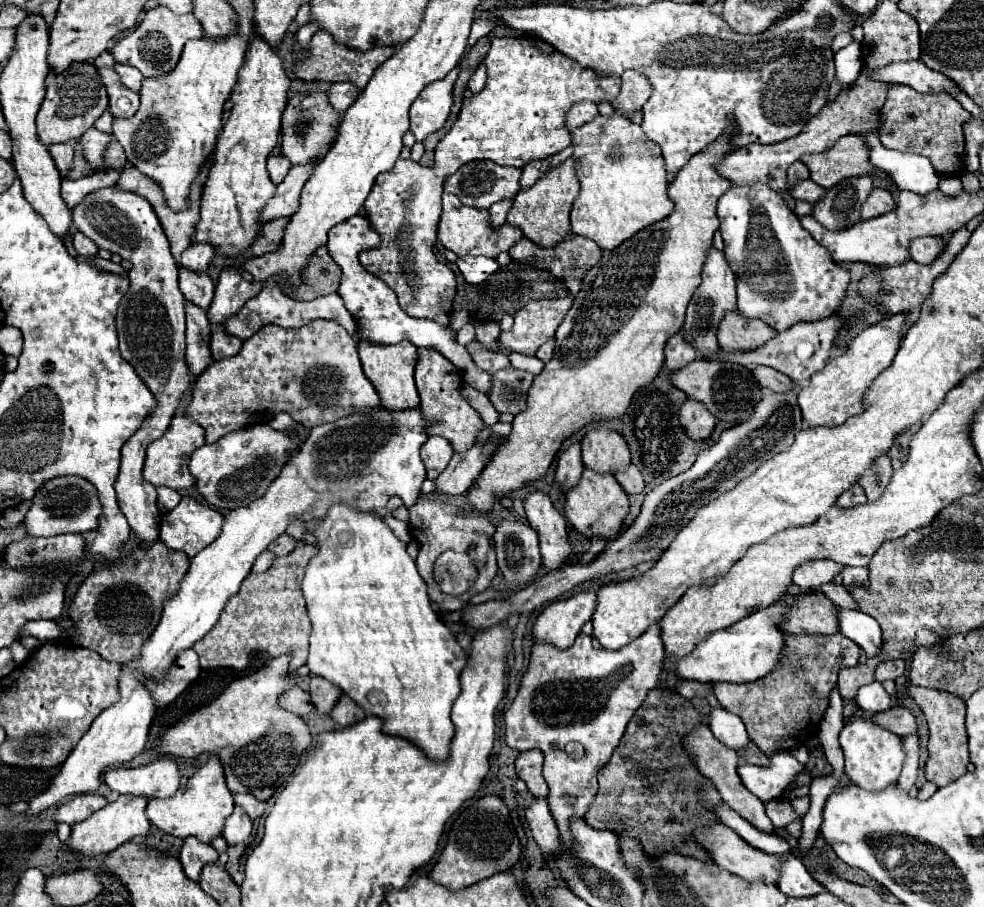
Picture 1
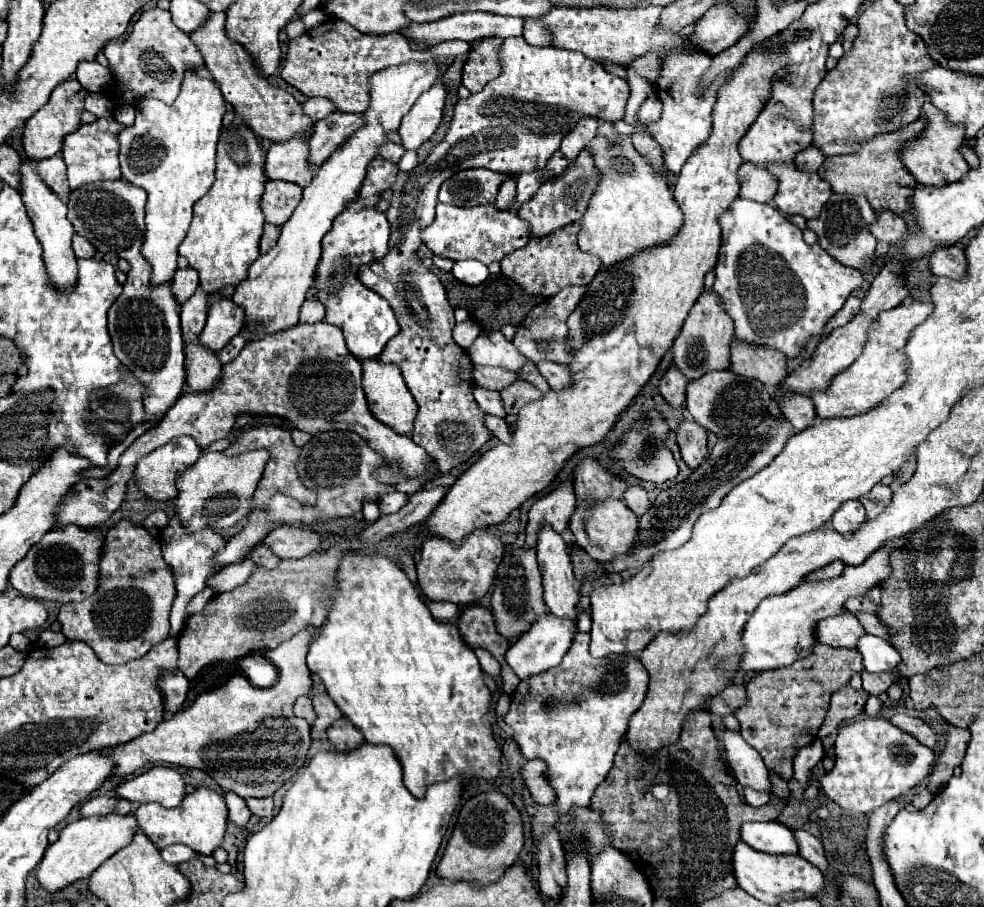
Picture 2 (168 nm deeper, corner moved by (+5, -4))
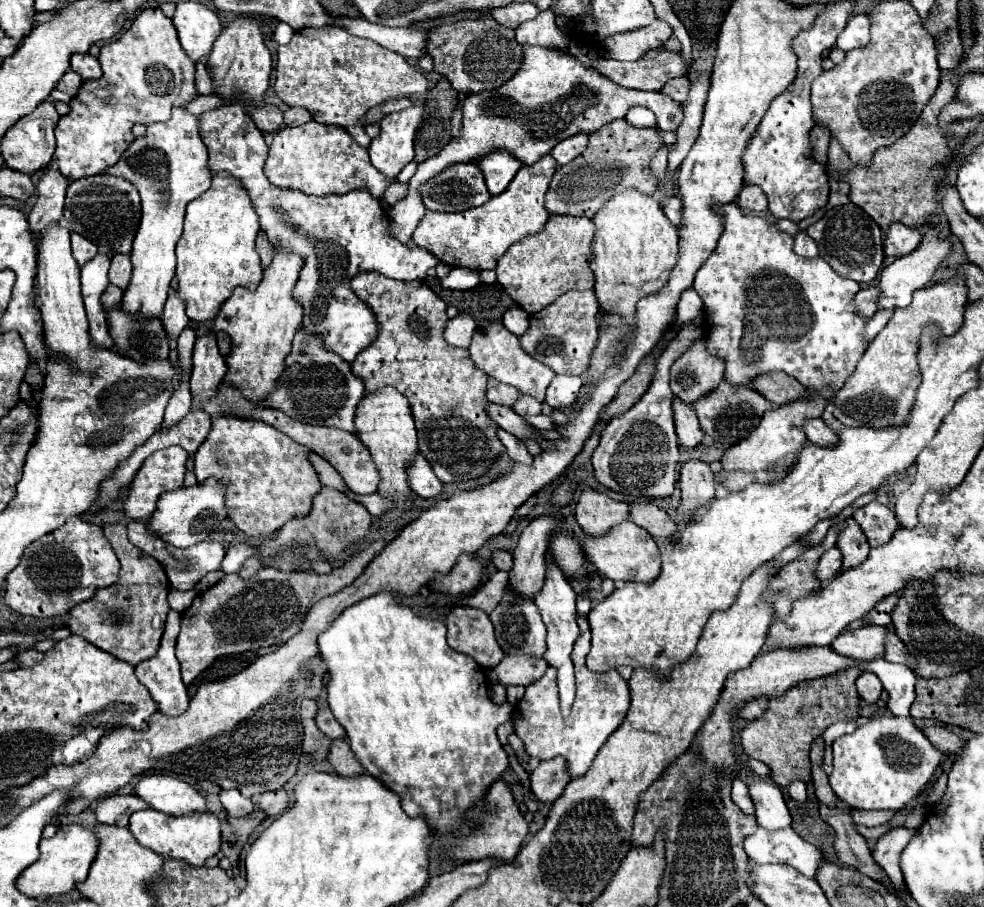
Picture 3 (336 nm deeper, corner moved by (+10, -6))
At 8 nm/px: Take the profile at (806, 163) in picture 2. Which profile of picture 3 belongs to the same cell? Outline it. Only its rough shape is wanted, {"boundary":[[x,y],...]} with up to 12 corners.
{"boundary":[[816,124],[810,132],[816,162],[826,164],[828,128]]}

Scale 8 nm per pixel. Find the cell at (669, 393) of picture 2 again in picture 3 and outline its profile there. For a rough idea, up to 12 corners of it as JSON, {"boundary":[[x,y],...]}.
{"boundary":[[674,398],[680,446],[692,450],[704,432],[694,408]]}

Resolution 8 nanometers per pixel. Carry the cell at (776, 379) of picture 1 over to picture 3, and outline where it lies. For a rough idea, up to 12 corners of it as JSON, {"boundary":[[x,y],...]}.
{"boundary":[[822,418],[808,420],[804,432],[812,444],[836,444],[836,434]]}

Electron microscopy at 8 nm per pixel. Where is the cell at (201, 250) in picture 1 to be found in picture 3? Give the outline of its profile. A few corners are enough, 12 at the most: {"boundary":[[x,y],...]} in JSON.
{"boundary":[[170,292],[162,314],[168,338],[176,342],[188,326],[184,302]]}

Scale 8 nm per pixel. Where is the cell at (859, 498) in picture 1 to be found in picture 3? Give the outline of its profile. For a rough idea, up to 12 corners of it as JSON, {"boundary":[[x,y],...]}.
{"boundary":[[848,518],[836,544],[844,554],[842,570],[860,566],[870,546]]}

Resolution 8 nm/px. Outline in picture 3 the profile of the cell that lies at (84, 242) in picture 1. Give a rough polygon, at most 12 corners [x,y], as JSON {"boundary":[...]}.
{"boundary":[[72,232],[72,256],[84,266],[98,254],[96,244]]}

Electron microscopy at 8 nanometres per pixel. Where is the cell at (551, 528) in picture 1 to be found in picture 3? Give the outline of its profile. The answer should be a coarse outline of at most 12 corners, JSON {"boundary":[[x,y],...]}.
{"boundary":[[552,562],[536,594],[548,628],[544,660],[558,672],[562,716],[576,686],[576,594]]}

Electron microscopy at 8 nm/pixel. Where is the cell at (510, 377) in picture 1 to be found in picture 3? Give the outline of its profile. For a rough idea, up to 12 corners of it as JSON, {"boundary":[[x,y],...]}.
{"boundary":[[520,396],[512,410],[520,416],[542,412],[542,404],[532,396]]}

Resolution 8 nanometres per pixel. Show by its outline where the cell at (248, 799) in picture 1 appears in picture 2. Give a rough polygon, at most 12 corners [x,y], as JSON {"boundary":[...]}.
{"boundary":[[247,798],[245,804],[259,818],[273,816],[271,798]]}

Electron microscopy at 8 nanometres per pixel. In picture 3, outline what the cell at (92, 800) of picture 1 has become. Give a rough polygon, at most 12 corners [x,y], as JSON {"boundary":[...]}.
{"boundary":[[108,796],[98,802],[100,824],[128,826],[150,808],[138,796]]}

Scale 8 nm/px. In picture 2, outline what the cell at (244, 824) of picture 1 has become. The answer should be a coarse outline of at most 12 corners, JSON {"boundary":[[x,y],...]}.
{"boundary":[[227,792],[225,802],[229,808],[229,822],[245,826],[251,812],[245,800]]}

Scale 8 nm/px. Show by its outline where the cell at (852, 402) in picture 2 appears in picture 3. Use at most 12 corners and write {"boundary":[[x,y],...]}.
{"boundary":[[960,276],[916,290],[866,348],[834,416],[904,424],[920,386],[924,326],[964,320]]}

